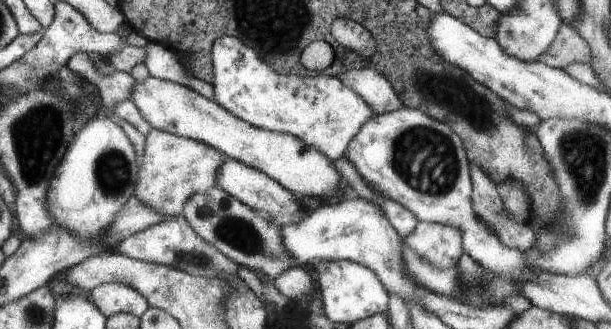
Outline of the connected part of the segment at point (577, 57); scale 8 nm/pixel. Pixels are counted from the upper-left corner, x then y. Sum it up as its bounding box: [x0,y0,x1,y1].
[538,22,591,69]

